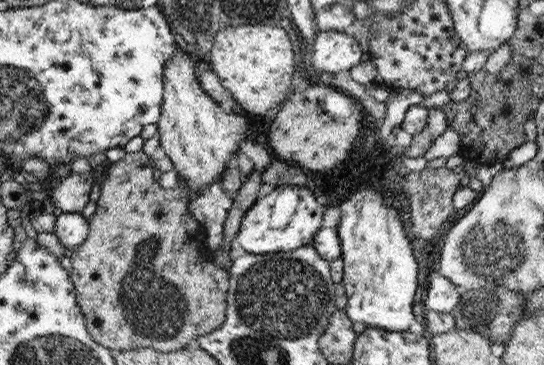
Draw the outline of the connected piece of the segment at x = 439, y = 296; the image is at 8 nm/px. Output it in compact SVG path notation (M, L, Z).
M436 273L430 279L424 305L430 311L437 311L438 313L451 312L458 305L462 292L461 288L454 286L448 278Z

